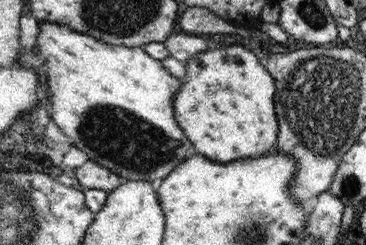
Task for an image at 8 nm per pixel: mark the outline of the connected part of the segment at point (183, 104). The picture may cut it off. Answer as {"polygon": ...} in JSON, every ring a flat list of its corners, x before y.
{"polygon":[[229,45,198,53,186,62,186,75,182,81,184,83,173,104,178,123,182,123,182,127,186,127,186,135,194,139,193,153,204,155,216,163,230,163,236,159,256,159,272,152,276,135,280,134,280,124,276,123,277,115,272,109,274,81,270,81,269,69,260,65,252,51,244,49,244,46]]}

